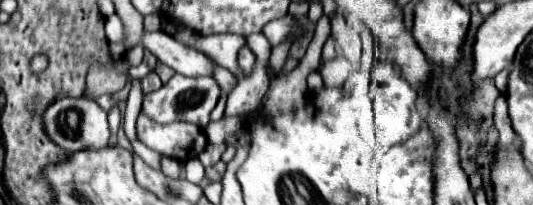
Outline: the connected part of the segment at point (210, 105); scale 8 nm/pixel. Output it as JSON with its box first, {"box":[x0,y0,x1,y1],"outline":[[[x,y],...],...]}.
{"box":[142,74,220,128],"outline":[[[174,74],[170,78],[170,82],[164,84],[160,90],[144,96],[142,112],[160,124],[184,120],[184,122],[194,122],[200,128],[206,128],[206,124],[210,122],[210,112],[214,110],[218,98],[220,98],[220,86],[216,84],[216,80],[212,76],[188,78],[184,74]]]}

